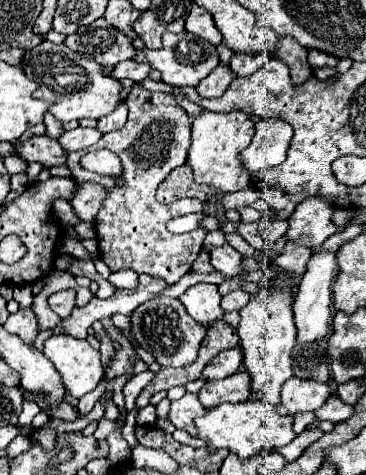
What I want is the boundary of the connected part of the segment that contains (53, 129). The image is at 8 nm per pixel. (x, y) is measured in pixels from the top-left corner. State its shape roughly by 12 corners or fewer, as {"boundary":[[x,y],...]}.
{"boundary":[[50,112],[44,116],[46,136],[58,138],[66,130],[74,130],[78,122],[62,124]]}

